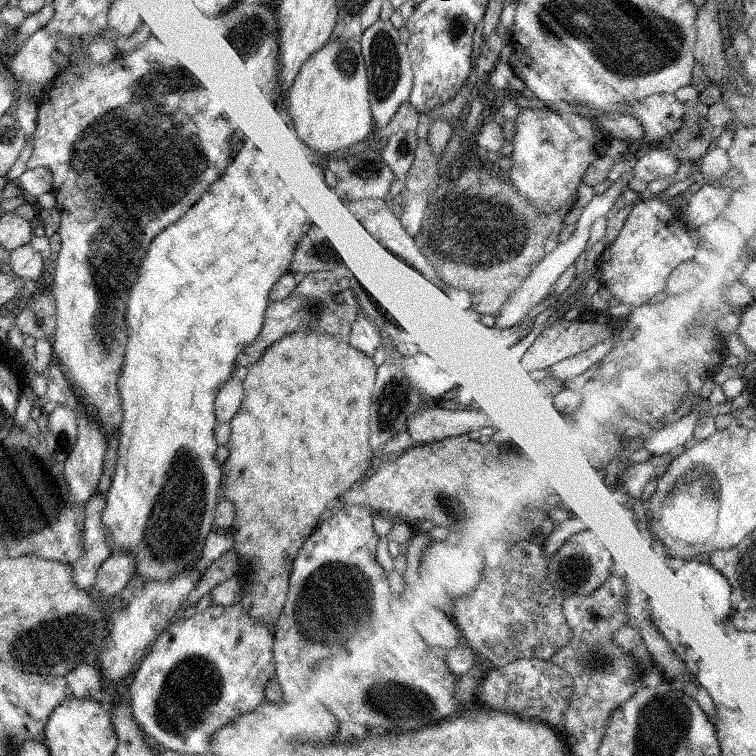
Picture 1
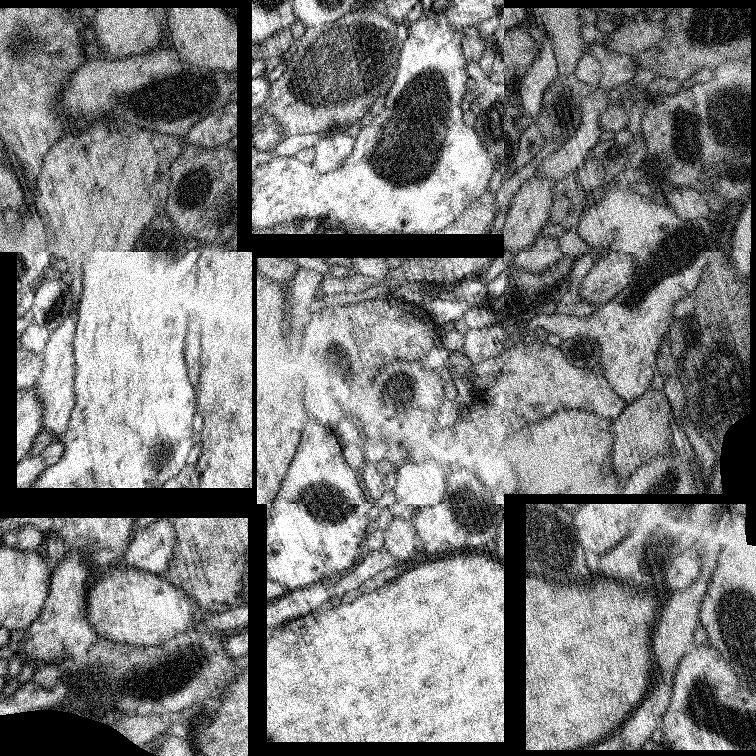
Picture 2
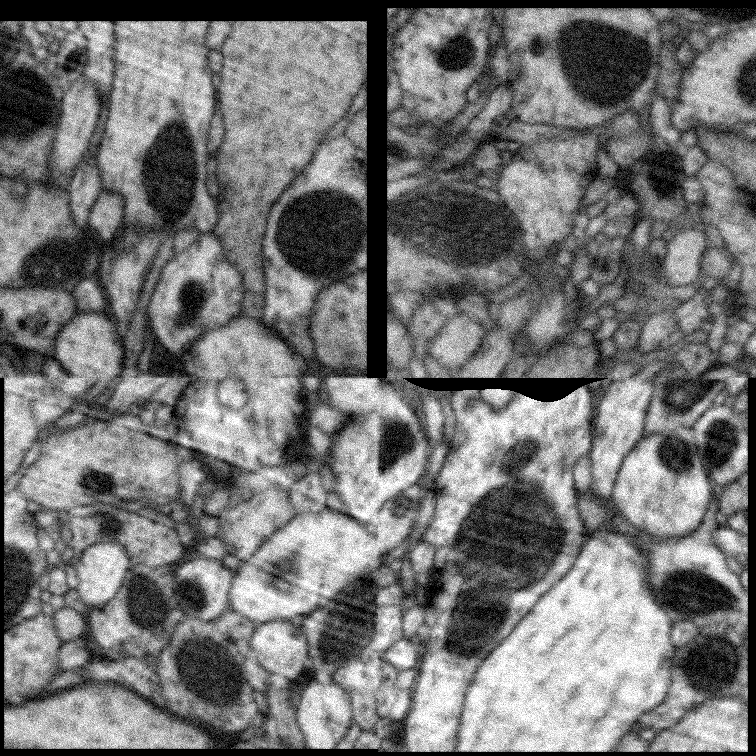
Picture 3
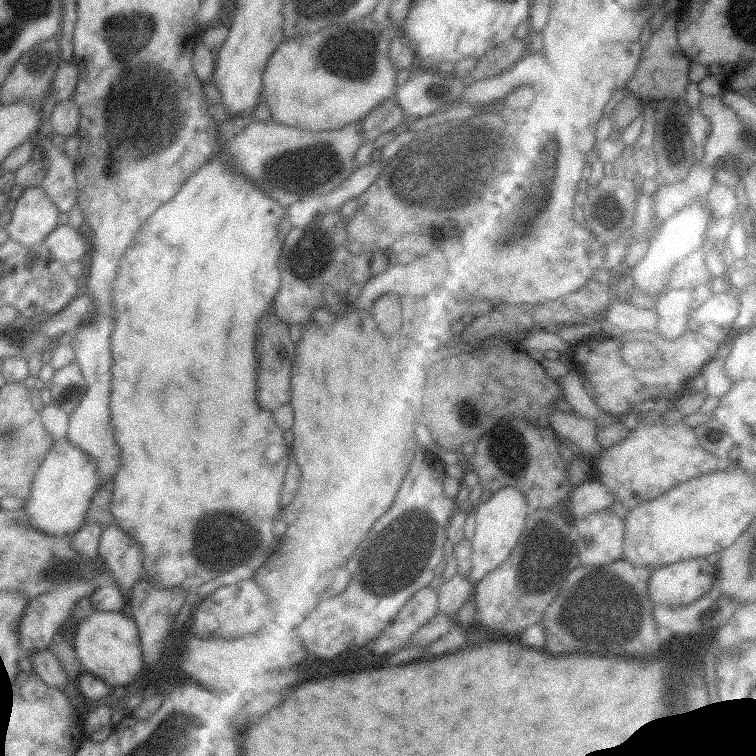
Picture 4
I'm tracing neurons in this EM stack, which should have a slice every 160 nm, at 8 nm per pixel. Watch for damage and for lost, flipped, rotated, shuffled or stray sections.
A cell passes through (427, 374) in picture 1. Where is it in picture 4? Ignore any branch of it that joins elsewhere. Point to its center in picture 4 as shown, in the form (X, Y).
(424, 274)

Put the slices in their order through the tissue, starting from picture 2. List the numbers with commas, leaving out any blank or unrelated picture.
2, 4, 3, 1

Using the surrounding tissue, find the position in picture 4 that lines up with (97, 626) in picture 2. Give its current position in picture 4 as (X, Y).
(176, 674)

